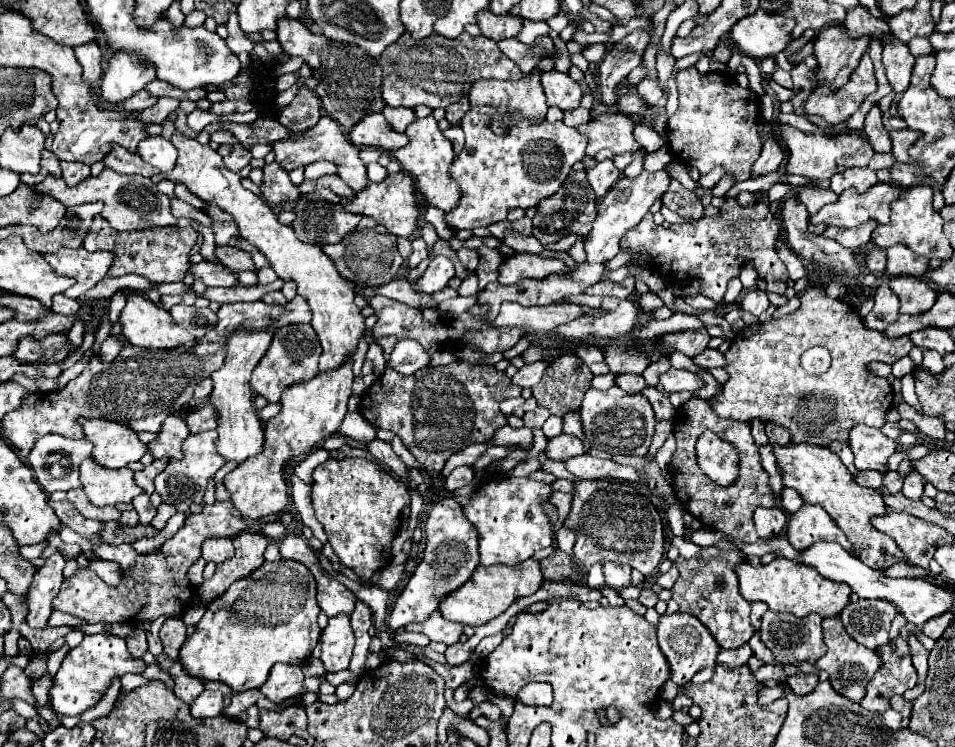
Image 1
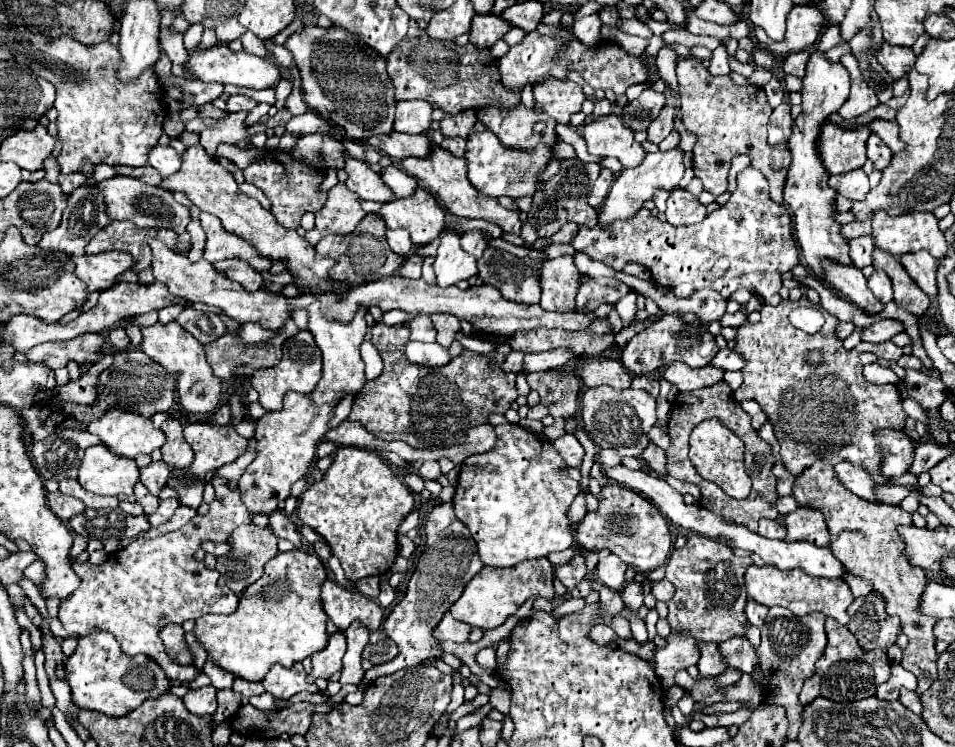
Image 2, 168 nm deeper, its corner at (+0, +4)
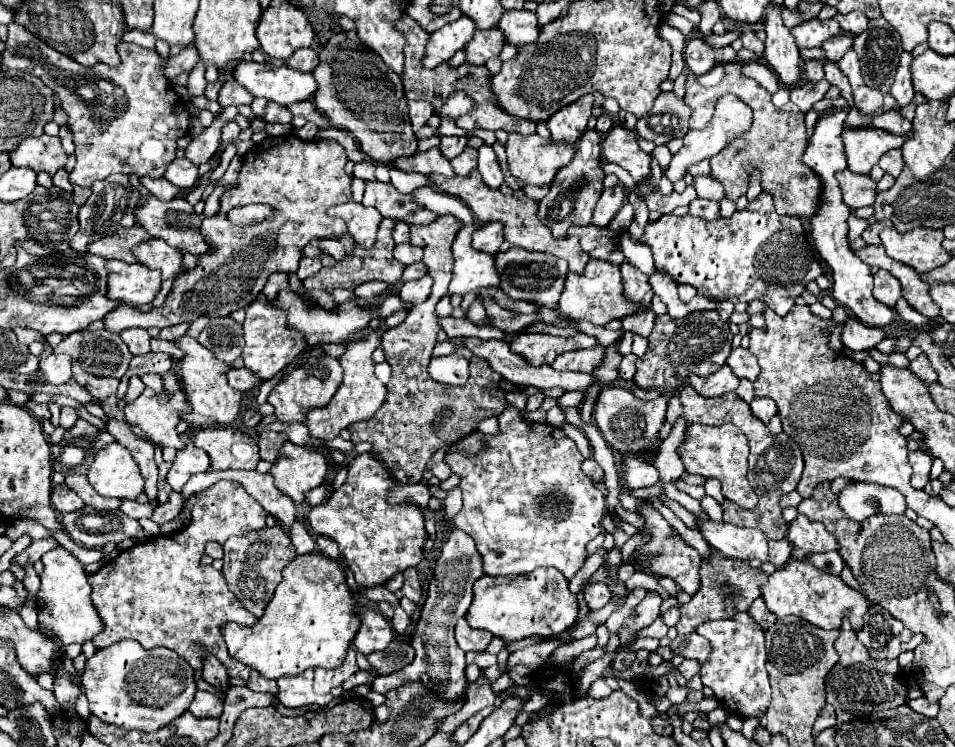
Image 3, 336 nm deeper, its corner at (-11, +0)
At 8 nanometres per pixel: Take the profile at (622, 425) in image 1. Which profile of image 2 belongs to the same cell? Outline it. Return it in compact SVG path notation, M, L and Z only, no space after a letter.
M609 386L587 388L581 402L581 420L589 436L599 448L613 448L619 456L639 458L649 444L647 432L657 422L655 398L645 390L613 390Z

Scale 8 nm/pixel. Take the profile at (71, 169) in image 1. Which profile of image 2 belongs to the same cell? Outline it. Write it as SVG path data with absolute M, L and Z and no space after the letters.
M59 174L59 186L61 190L65 190L65 194L71 194L75 188L83 186L87 182L87 178L83 174Z

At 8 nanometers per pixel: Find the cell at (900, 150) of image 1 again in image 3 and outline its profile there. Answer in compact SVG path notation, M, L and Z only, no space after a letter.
M890 110L890 112L882 112L880 116L876 116L876 118L872 120L872 126L882 128L882 130L886 130L886 132L890 132L890 134L902 136L902 134L910 132L912 122L910 122L910 120L904 120L904 118L898 114L898 110Z

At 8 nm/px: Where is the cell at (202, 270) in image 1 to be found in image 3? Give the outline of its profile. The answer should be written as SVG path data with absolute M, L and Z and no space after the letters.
M272 274L272 276L268 278L262 294L264 294L268 300L272 300L272 298L276 298L276 294L278 294L280 290L284 290L284 288L288 288L288 274Z

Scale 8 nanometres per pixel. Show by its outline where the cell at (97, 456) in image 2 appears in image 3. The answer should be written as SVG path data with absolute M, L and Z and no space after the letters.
M118 442L104 446L96 454L88 470L88 480L104 498L136 500L144 492L144 480L136 462Z

